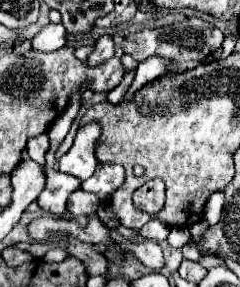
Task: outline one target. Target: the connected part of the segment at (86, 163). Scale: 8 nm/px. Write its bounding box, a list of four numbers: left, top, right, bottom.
[61,122,101,182]

